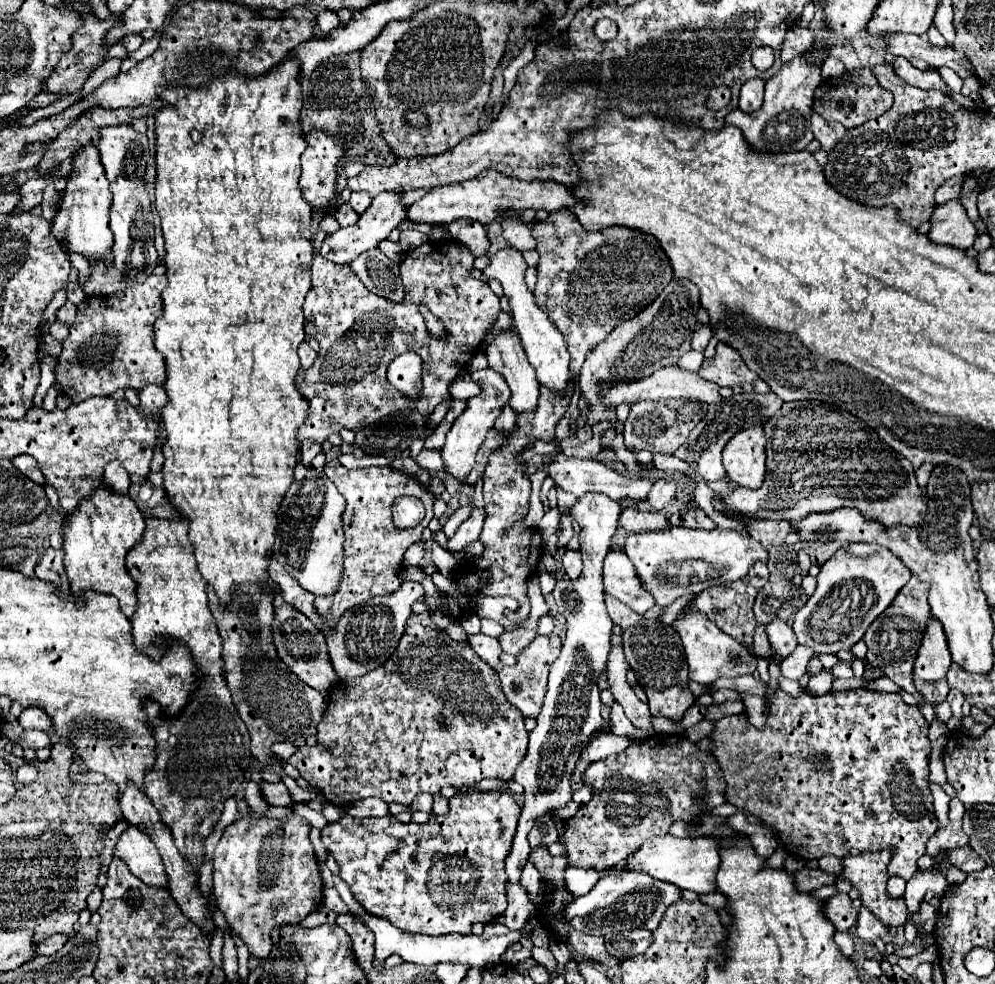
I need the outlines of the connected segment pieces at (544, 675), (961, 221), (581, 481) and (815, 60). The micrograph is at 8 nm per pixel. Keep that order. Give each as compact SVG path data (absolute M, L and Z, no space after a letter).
M552 632L548 636L538 636L530 646L526 646L522 650L516 666L512 666L512 668L500 666L498 668L502 690L508 698L508 702L512 706L516 706L524 718L536 718L538 716L538 710L542 708L542 698L548 689L548 668L554 662L554 658L558 658L560 646L562 646L562 642L560 642L560 636L556 632Z
M950 200L946 204L936 206L930 222L932 228L928 232L928 238L932 242L948 244L960 250L970 248L978 234L976 226L970 222L964 206L958 200Z
M564 454L554 456L554 460L548 464L548 474L554 478L554 482L562 490L572 492L578 498L588 494L588 492L602 492L608 498L616 500L616 502L622 502L624 498L630 498L634 502L644 502L648 498L648 492L650 492L652 484L654 484L652 476L642 476L642 478L638 478L638 474L624 476L624 474L618 474L616 470L612 470L612 468L608 468L608 466L596 462L596 460L590 460L590 458L566 458Z
M814 38L812 46L798 54L796 58L792 58L790 62L786 62L782 66L782 70L778 70L778 74L774 74L768 82L766 82L766 96L764 96L764 104L760 110L750 114L744 114L740 110L732 110L726 116L726 124L736 124L748 144L754 150L762 150L762 152L790 152L790 150L804 150L808 146L808 142L814 138L812 136L812 128L810 128L810 116L812 116L812 94L816 90L816 86L822 82L820 76L820 66L824 62L824 58L828 58L828 50L830 50L830 42L824 38Z

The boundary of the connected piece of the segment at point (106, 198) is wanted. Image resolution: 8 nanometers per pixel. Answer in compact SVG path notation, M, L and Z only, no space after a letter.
M84 146L72 158L72 170L64 192L64 202L60 206L60 212L54 216L52 234L66 248L72 248L74 252L84 256L94 256L96 260L104 260L106 264L110 264L112 234L108 228L108 210L110 210L110 188L106 182L106 172L102 170L98 148Z

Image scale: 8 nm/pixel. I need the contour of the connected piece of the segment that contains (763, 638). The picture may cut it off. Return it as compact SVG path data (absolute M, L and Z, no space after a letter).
M756 626L756 632L754 632L754 656L772 662L772 648L770 648L770 642L768 642L766 626Z

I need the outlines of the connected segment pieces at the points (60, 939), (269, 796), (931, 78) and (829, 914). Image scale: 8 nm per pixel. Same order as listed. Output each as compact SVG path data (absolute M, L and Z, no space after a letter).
M54 934L54 936L50 936L50 938L46 938L42 944L38 944L38 952L42 954L42 956L50 956L50 954L54 954L54 952L58 952L64 944L66 944L66 936L64 934Z
M260 782L260 792L262 792L262 798L266 798L270 806L290 806L292 804L288 788L282 782L276 782L276 784Z
M896 58L894 70L910 86L916 86L916 88L922 88L922 90L940 90L944 94L952 94L952 90L948 88L948 84L940 78L940 74L936 70L930 70L930 68L918 70L906 58Z
M838 892L830 900L826 900L826 918L836 924L838 930L850 930L856 926L858 910L852 908L852 898L844 892Z

